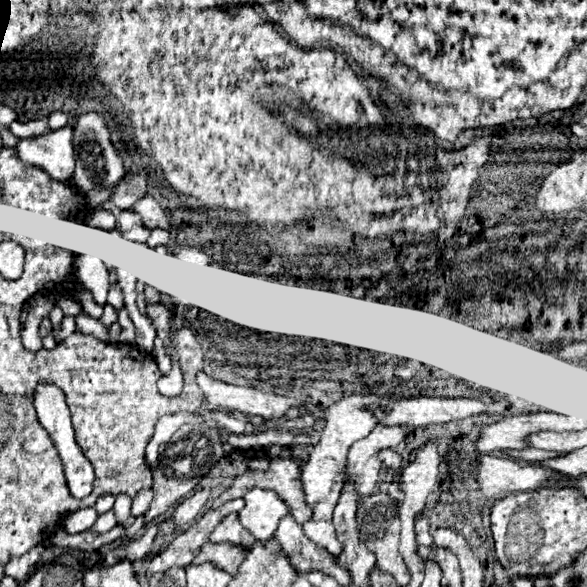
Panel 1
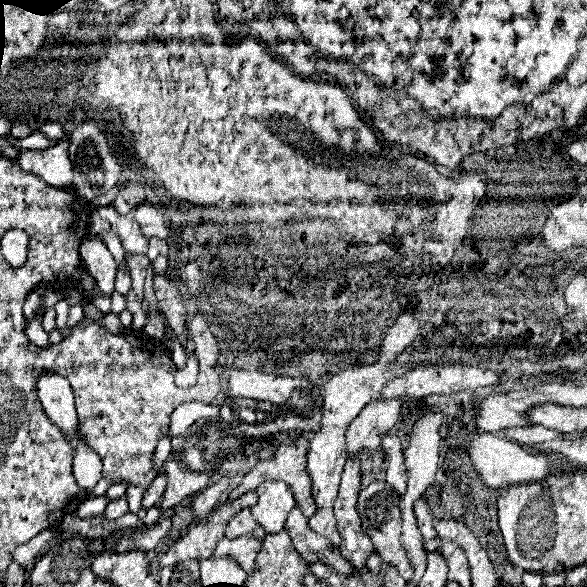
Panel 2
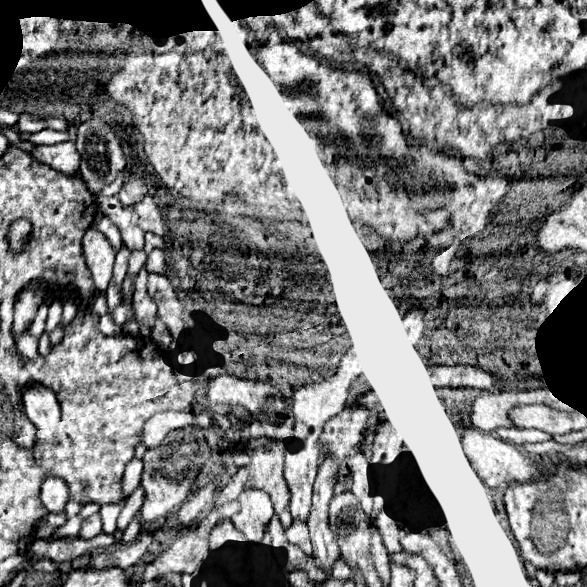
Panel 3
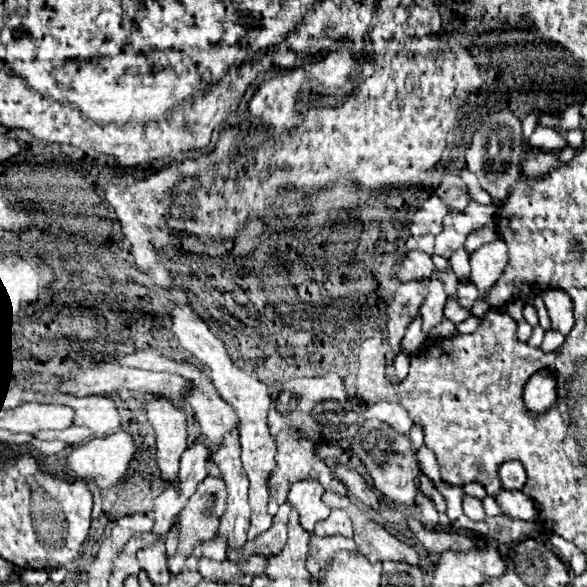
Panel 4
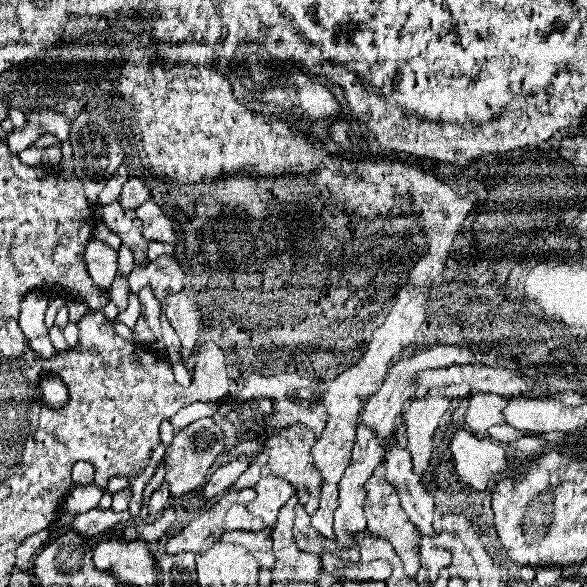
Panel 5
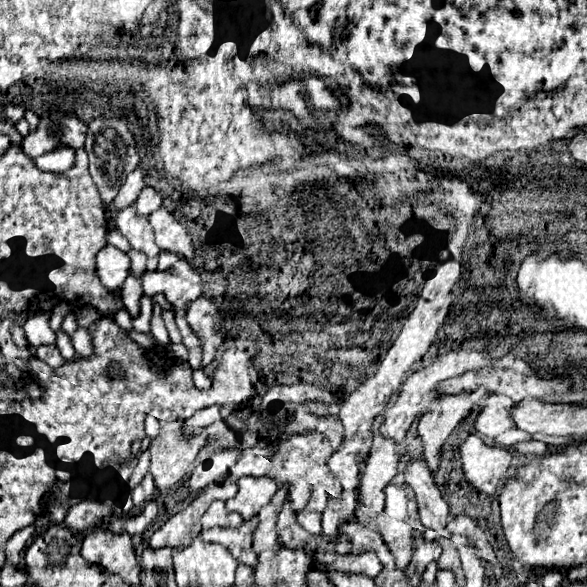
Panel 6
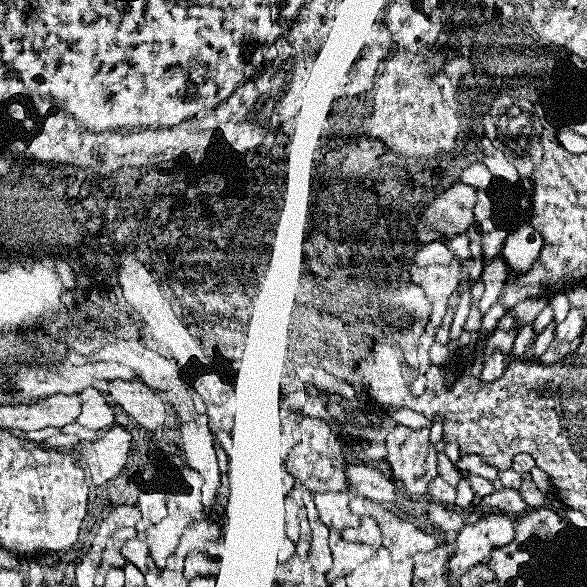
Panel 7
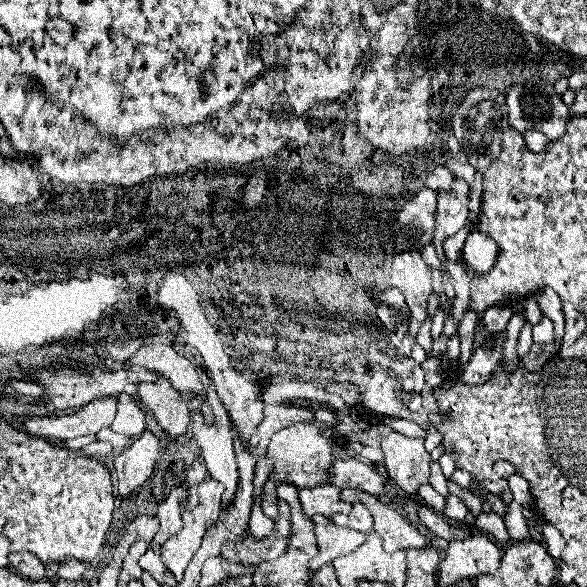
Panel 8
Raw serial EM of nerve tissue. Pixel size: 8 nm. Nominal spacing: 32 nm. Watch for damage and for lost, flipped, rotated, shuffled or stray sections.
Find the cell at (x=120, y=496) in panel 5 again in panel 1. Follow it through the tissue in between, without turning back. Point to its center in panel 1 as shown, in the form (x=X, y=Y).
(x=104, y=524)

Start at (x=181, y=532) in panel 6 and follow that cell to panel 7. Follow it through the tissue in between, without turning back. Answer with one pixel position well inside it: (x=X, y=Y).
(x=405, y=541)

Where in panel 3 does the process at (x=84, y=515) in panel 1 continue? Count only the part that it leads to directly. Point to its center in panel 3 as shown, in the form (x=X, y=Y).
(x=71, y=527)

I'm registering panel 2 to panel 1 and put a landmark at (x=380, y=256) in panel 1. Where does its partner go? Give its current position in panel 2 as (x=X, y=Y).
(x=373, y=268)

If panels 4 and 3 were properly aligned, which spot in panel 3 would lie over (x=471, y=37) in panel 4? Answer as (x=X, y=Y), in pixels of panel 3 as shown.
(x=129, y=48)

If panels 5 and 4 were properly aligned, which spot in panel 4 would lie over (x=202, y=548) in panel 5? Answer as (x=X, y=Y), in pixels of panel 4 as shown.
(x=375, y=554)

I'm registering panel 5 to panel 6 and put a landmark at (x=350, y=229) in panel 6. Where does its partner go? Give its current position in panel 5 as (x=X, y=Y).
(x=321, y=229)

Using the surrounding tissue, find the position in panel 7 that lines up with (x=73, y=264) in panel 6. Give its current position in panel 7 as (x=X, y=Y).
(x=563, y=248)

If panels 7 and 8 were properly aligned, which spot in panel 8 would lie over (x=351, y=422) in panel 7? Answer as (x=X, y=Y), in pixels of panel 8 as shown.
(x=342, y=427)

